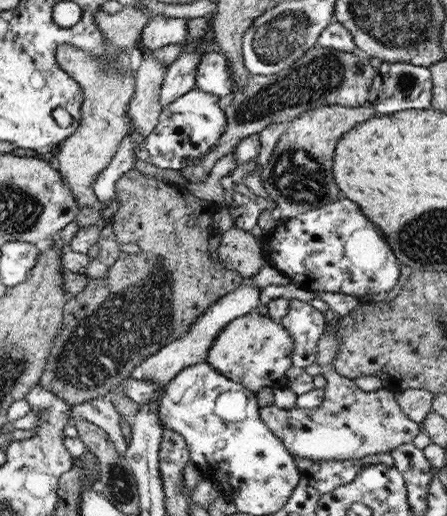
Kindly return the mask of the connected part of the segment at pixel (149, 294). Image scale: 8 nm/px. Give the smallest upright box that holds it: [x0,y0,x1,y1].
[41,168,247,405]

